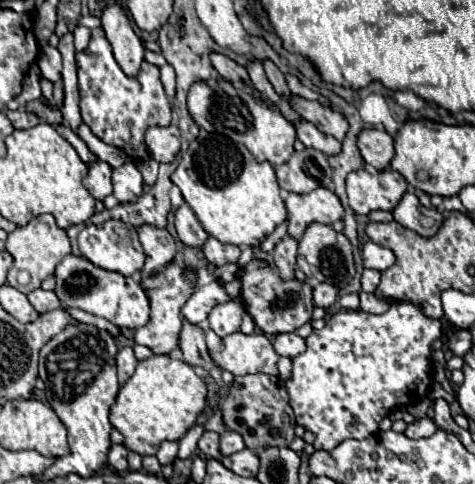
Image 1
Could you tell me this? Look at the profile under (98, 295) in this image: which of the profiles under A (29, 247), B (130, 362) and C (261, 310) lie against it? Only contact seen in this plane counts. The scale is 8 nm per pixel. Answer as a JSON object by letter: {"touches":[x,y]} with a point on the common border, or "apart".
{"A":{"touches":[59,262]},"B":"apart","C":"apart"}

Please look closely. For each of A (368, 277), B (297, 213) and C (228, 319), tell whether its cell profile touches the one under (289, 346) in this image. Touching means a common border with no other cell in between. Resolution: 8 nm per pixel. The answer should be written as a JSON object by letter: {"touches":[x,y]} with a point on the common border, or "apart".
{"A":"apart","B":"apart","C":"apart"}

